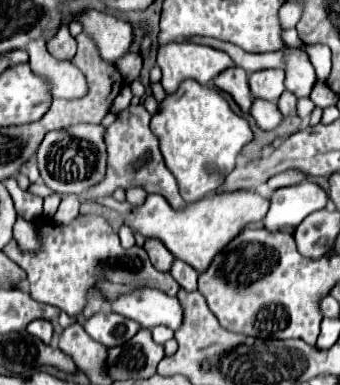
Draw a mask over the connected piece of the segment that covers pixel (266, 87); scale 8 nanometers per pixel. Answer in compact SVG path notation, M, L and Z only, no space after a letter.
M263 69L255 71L249 77L249 87L255 99L277 101L285 91L285 71L281 69Z

